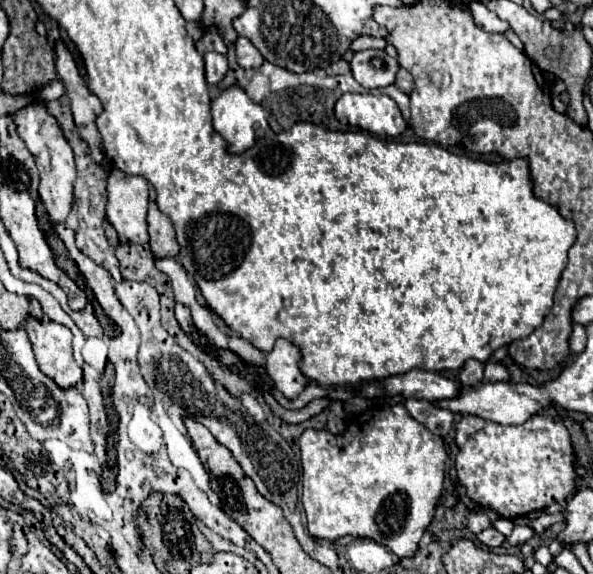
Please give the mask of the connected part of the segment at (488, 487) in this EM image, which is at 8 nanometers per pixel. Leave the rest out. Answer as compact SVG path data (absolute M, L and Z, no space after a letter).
M535 414L521 426L501 426L479 416L463 416L455 432L455 472L469 500L513 520L543 510L555 502L563 504L575 490L573 446L561 420Z

